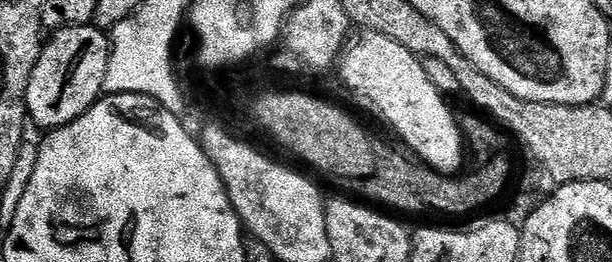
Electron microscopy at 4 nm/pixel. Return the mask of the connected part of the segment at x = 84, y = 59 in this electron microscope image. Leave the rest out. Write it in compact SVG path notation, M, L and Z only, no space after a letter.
M92 23L65 26L52 33L25 87L25 111L44 130L56 130L75 122L102 99L109 65L111 40Z

